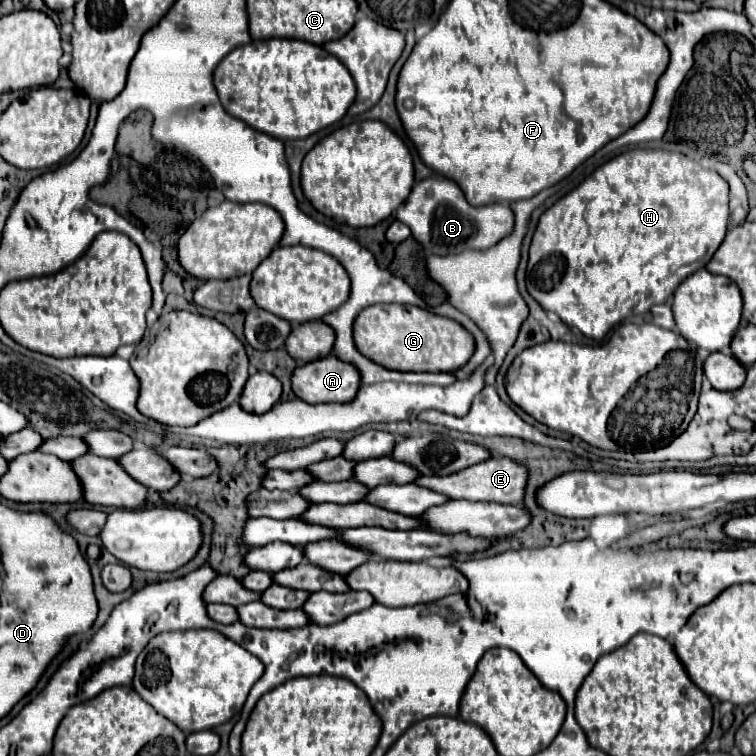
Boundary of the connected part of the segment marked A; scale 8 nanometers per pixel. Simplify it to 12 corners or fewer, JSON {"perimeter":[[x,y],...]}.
{"perimeter":[[335,355],[303,363],[293,393],[307,403],[347,403],[359,369]]}

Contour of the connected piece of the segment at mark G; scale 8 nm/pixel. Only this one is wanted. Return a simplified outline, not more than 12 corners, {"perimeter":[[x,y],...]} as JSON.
{"perimeter":[[373,305],[357,349],[397,371],[457,371],[473,335],[411,305]]}

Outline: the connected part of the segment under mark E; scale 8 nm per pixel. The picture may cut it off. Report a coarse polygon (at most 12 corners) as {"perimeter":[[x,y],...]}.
{"perimeter":[[493,457],[445,477],[419,477],[449,499],[519,505],[529,469]]}

